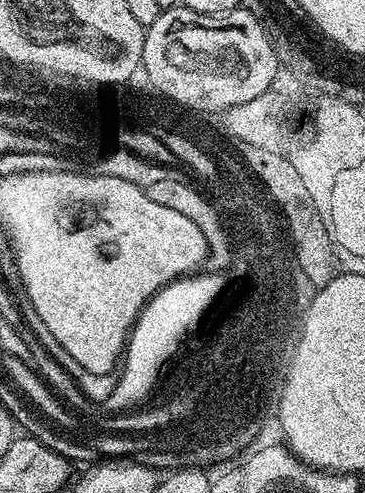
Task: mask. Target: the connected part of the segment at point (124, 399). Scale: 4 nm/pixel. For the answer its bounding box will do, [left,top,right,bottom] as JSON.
[110,272,230,409]

